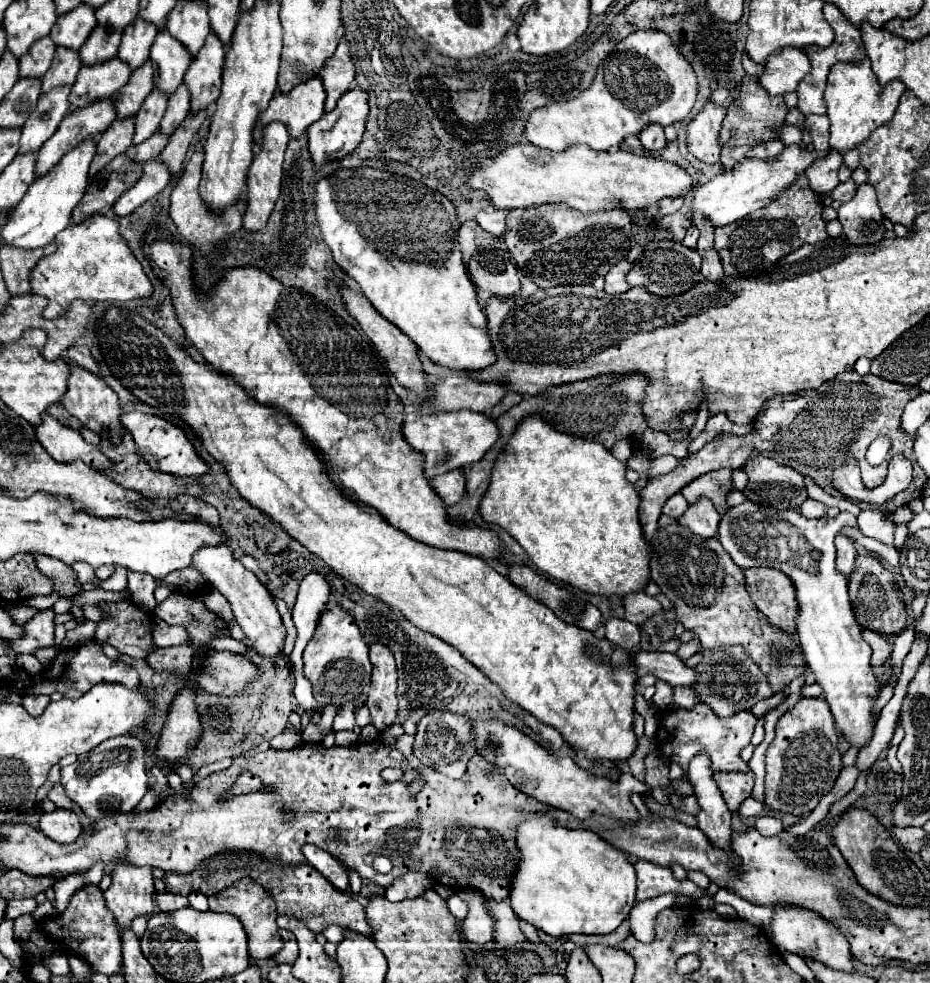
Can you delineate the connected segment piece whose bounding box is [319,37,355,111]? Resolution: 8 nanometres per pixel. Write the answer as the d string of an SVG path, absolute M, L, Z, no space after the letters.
M343 37L339 41L339 47L335 55L321 67L319 77L327 91L325 111L331 111L337 105L337 99L351 87L355 81L355 65L349 55L349 41Z

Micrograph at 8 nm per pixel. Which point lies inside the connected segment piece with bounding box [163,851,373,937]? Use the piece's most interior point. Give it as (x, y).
(299, 890)

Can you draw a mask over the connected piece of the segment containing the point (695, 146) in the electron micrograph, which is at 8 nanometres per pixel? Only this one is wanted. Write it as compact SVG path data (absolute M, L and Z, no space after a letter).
M711 99L703 105L703 109L687 123L687 149L699 161L715 165L719 163L719 155L723 143L719 141L721 121L727 115L727 107L715 105Z

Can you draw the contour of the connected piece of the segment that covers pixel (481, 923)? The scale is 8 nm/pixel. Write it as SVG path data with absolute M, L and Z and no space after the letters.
M459 889L457 895L469 905L469 915L463 921L463 929L465 929L465 939L473 941L477 945L485 945L487 937L493 935L493 919L489 917L487 909L483 907L481 895L479 891L471 891L467 889Z

